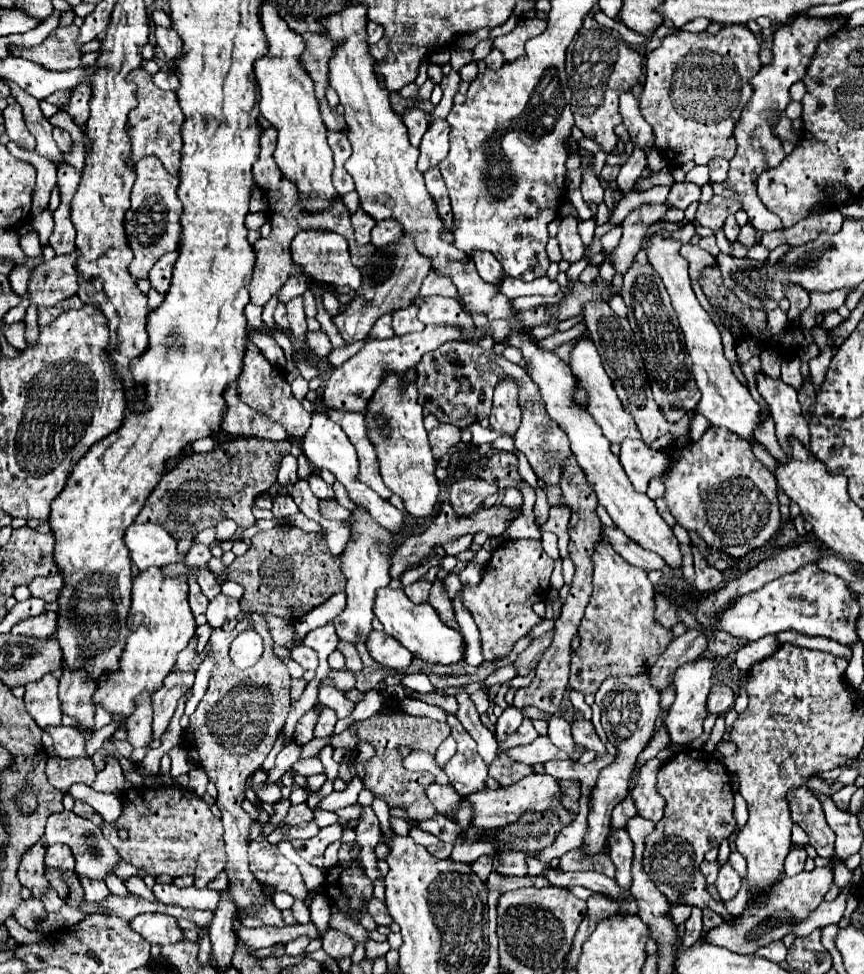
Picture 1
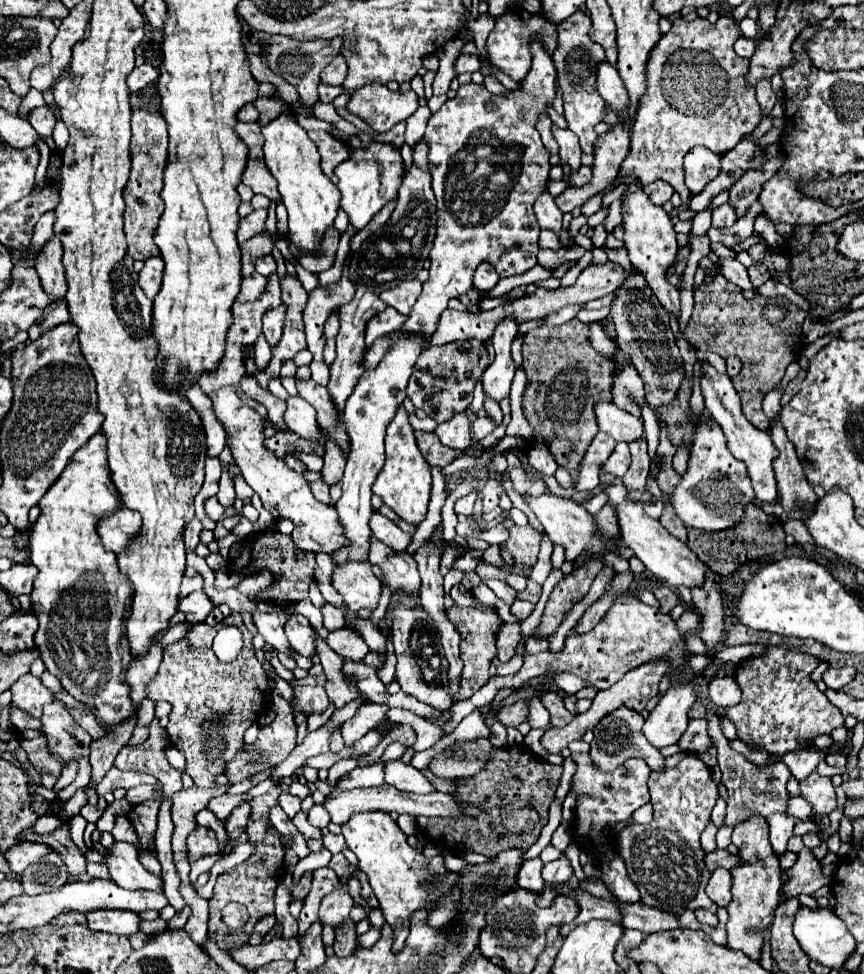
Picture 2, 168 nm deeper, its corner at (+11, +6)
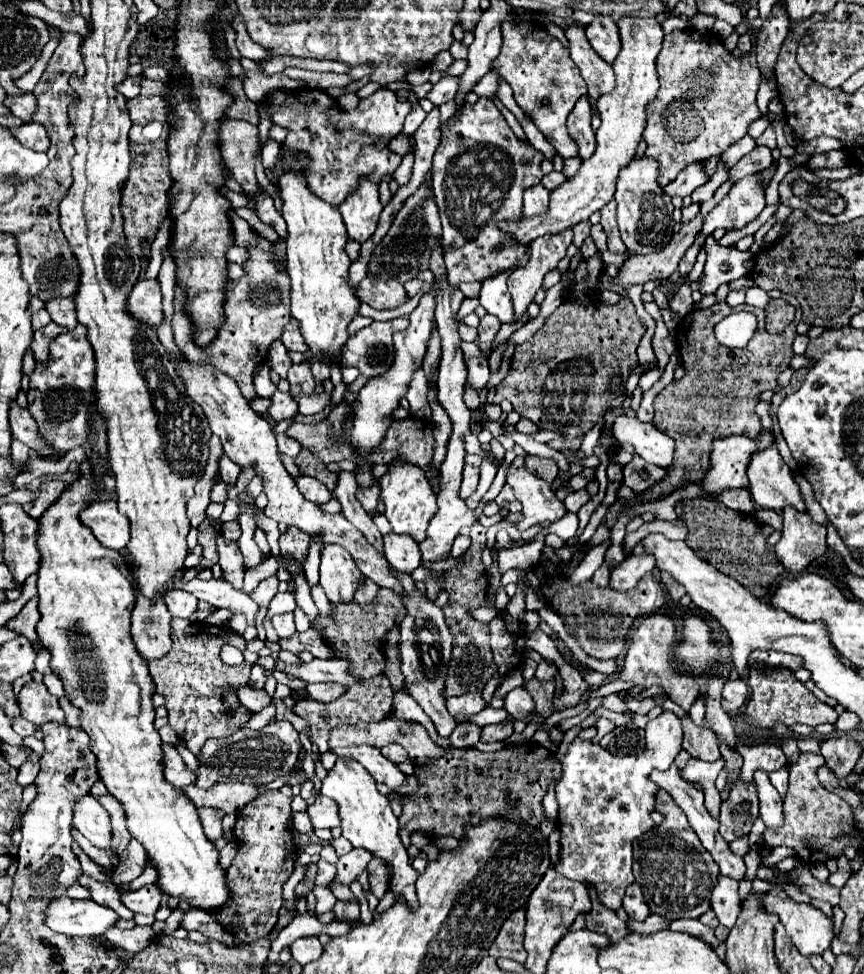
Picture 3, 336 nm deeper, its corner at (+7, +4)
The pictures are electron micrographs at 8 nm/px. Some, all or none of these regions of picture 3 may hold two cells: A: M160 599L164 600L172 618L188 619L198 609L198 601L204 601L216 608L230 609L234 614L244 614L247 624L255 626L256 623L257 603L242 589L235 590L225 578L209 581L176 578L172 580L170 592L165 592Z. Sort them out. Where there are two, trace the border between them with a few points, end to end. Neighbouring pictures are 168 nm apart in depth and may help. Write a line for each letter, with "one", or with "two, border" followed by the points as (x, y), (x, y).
A: two, border (172, 588), (190, 592), (198, 600)

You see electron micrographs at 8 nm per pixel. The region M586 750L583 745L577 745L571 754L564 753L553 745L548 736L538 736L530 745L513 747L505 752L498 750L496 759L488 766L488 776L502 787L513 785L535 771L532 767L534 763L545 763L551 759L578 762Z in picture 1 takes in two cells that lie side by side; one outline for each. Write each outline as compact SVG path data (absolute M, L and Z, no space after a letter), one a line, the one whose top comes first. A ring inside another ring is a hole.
M538 736L530 745L513 747L513 749L506 750L505 753L515 761L534 765L534 763L545 763L545 761L550 761L551 759L568 759L578 762L582 753L586 750L583 745L577 745L571 754L564 753L564 751L557 749L553 745L548 736Z
M498 750L496 759L488 766L488 776L493 777L502 787L513 785L534 771L532 765L515 761L502 750Z

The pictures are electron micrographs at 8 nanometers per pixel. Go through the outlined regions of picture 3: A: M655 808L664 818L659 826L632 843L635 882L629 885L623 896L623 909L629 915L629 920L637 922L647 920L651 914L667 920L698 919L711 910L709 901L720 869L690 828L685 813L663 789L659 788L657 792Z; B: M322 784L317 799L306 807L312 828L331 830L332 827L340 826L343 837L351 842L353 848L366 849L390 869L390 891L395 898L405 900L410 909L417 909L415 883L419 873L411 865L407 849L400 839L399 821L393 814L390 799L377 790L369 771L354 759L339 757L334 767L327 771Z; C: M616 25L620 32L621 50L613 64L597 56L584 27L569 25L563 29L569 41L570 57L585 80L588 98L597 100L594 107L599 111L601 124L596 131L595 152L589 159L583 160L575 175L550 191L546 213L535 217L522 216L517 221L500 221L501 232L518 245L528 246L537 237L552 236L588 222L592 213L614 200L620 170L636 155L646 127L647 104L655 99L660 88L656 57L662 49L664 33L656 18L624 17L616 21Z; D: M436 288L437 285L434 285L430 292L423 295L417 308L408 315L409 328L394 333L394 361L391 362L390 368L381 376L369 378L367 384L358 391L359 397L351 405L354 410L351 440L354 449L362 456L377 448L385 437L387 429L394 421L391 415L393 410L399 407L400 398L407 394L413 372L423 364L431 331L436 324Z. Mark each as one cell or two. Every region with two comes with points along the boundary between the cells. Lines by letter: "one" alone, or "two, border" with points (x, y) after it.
A: two, border (635, 881), (640, 887), (642, 897), (651, 913)
B: two, border (320, 794), (325, 794), (336, 804), (340, 825)
C: two, border (612, 64), (614, 86), (596, 99)
D: one

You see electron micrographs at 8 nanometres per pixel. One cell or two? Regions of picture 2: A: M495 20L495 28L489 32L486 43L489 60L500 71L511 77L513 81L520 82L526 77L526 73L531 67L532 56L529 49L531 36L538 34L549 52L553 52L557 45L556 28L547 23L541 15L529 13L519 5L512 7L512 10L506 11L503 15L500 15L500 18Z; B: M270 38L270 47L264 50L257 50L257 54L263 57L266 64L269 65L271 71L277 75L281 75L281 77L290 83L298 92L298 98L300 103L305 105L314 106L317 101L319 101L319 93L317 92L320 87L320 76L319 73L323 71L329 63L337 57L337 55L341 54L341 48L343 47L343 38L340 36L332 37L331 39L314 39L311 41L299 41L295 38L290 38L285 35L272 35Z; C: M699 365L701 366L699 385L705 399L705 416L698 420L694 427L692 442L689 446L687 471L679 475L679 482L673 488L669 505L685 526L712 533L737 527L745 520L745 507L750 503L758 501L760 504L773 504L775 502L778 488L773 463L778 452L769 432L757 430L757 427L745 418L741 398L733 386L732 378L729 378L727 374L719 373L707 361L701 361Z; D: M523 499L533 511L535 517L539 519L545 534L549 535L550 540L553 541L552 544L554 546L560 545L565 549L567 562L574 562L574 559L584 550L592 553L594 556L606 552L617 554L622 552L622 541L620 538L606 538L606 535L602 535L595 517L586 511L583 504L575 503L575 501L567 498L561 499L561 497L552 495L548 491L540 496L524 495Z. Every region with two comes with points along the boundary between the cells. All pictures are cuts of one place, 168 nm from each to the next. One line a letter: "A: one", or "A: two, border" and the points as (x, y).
A: one
B: one
C: two, border (705, 415), (709, 415), (720, 427), (728, 450), (744, 464), (757, 500)
D: one

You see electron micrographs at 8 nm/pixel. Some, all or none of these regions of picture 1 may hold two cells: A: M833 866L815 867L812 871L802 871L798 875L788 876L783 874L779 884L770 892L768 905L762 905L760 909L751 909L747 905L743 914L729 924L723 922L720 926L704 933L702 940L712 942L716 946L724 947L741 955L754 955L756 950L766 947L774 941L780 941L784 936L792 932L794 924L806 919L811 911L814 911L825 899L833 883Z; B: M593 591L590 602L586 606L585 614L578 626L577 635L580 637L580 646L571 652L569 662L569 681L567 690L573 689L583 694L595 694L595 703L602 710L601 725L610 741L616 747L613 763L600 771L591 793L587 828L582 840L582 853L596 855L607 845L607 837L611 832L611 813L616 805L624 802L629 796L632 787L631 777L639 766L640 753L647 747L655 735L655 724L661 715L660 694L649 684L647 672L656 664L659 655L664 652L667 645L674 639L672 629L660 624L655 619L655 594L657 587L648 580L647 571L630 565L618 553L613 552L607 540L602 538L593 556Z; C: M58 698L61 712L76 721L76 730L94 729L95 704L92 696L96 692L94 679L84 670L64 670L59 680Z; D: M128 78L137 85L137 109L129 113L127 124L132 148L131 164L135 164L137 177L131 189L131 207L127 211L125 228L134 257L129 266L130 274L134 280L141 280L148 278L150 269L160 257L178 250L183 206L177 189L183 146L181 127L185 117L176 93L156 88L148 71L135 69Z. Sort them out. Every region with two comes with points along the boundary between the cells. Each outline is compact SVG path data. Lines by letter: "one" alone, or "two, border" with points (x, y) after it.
A: one
B: two, border (646, 672), (638, 675), (609, 676), (599, 686), (596, 694)
C: one
D: two, border (135, 164), (142, 157), (152, 155), (173, 175), (178, 176)

